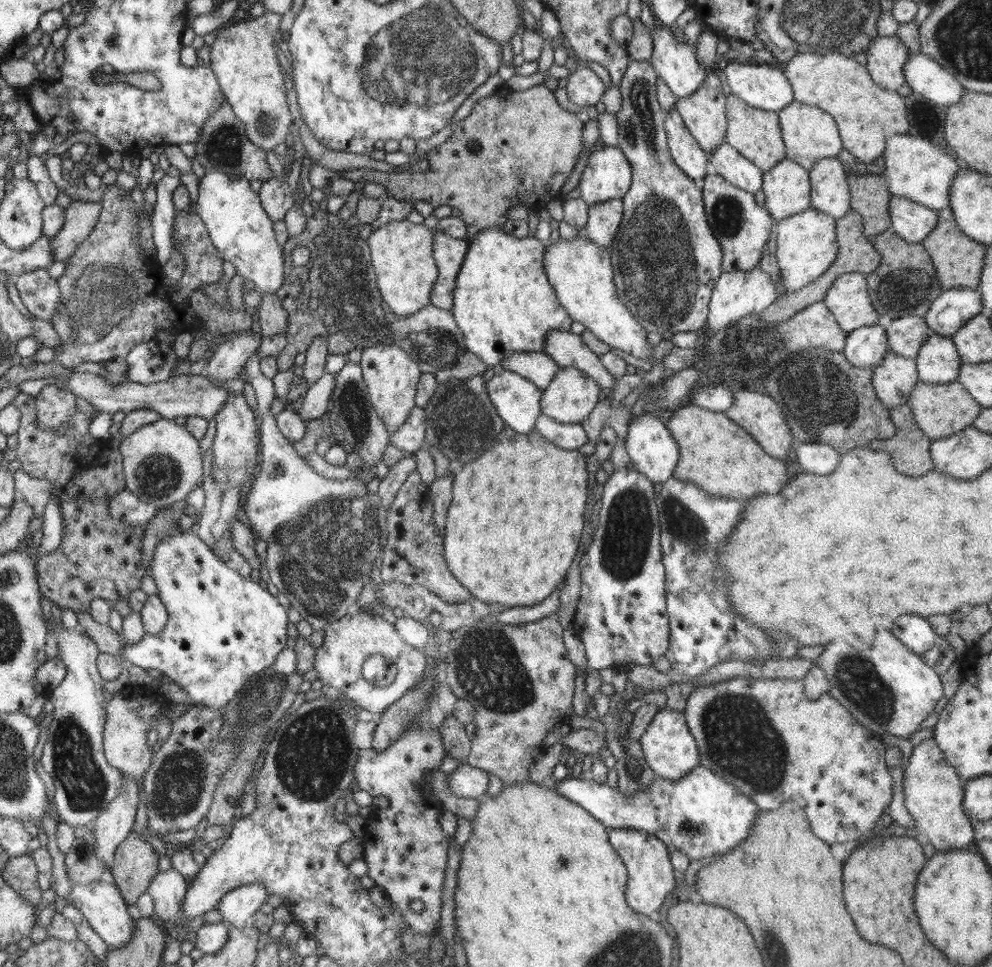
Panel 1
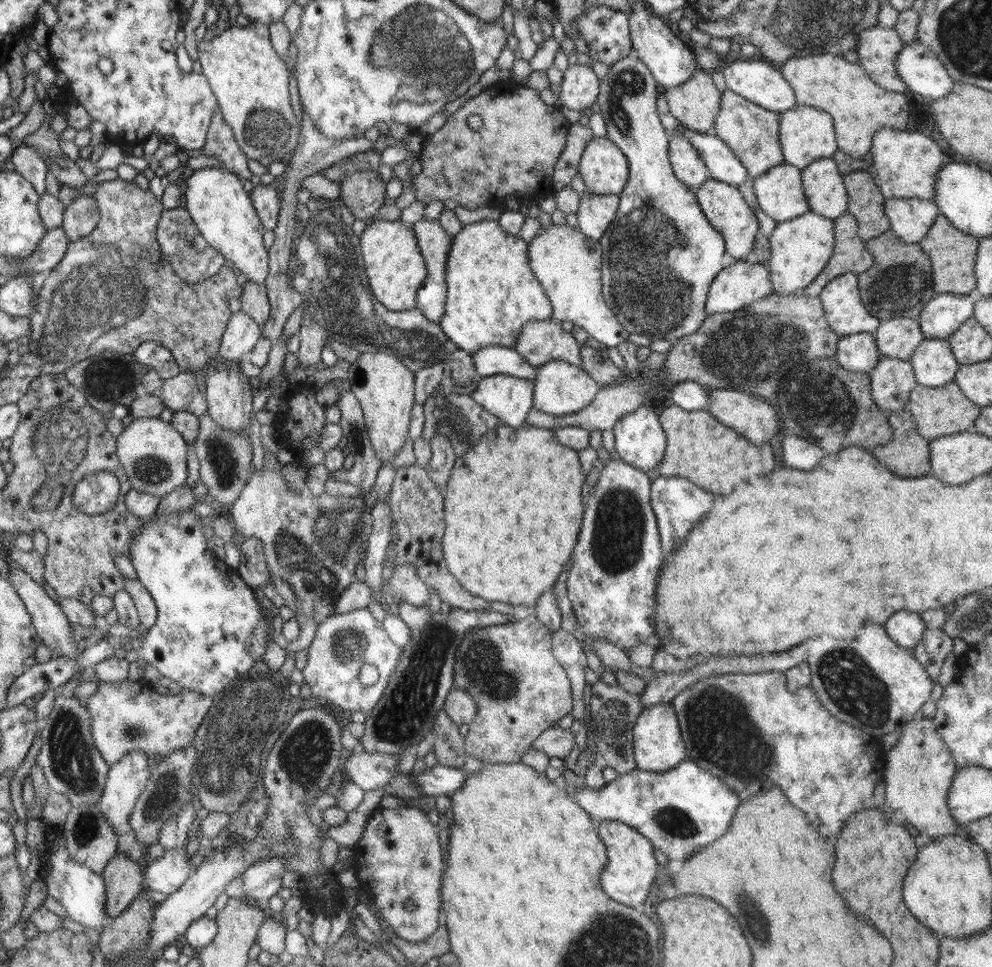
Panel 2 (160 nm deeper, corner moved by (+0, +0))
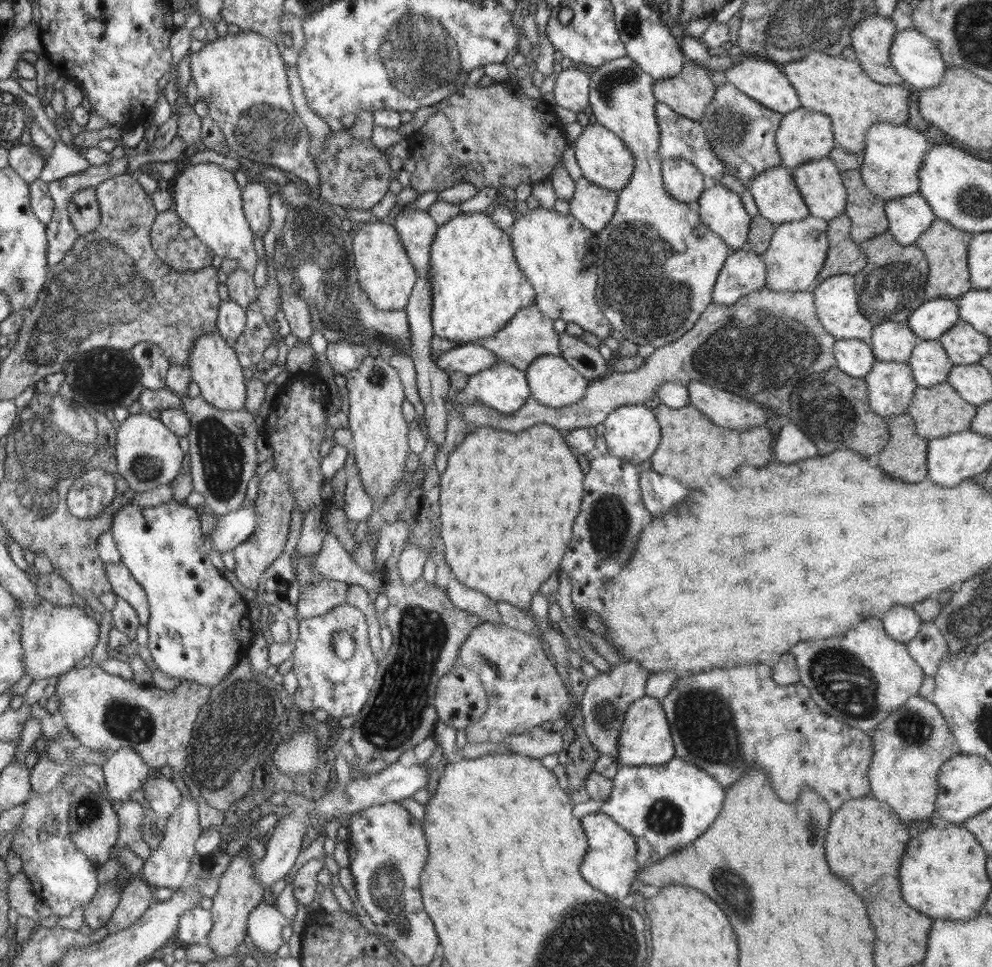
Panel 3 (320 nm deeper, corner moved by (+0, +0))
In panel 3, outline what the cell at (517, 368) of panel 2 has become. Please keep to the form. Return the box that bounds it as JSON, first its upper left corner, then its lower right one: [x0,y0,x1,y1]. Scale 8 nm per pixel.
[435,343,500,375]

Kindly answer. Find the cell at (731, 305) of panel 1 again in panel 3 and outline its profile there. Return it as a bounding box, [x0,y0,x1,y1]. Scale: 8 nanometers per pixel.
[712,250,766,305]

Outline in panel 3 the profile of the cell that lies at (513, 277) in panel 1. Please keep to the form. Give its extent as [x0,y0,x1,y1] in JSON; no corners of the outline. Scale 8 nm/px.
[429,213,536,345]

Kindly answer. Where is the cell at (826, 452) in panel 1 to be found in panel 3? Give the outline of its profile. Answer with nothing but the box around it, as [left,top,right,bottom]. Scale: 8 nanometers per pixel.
[776,424,818,464]

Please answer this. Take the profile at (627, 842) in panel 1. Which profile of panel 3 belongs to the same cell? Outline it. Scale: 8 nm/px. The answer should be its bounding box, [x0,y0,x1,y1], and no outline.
[580,813,642,901]

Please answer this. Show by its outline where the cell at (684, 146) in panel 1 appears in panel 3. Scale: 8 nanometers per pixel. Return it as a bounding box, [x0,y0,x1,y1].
[661,158,704,207]

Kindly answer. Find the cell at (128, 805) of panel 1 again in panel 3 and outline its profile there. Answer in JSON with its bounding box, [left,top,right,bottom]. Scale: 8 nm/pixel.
[102,748,149,807]

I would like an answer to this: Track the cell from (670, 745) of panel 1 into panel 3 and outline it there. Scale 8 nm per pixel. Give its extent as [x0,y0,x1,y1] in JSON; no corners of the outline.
[617,695,675,765]

